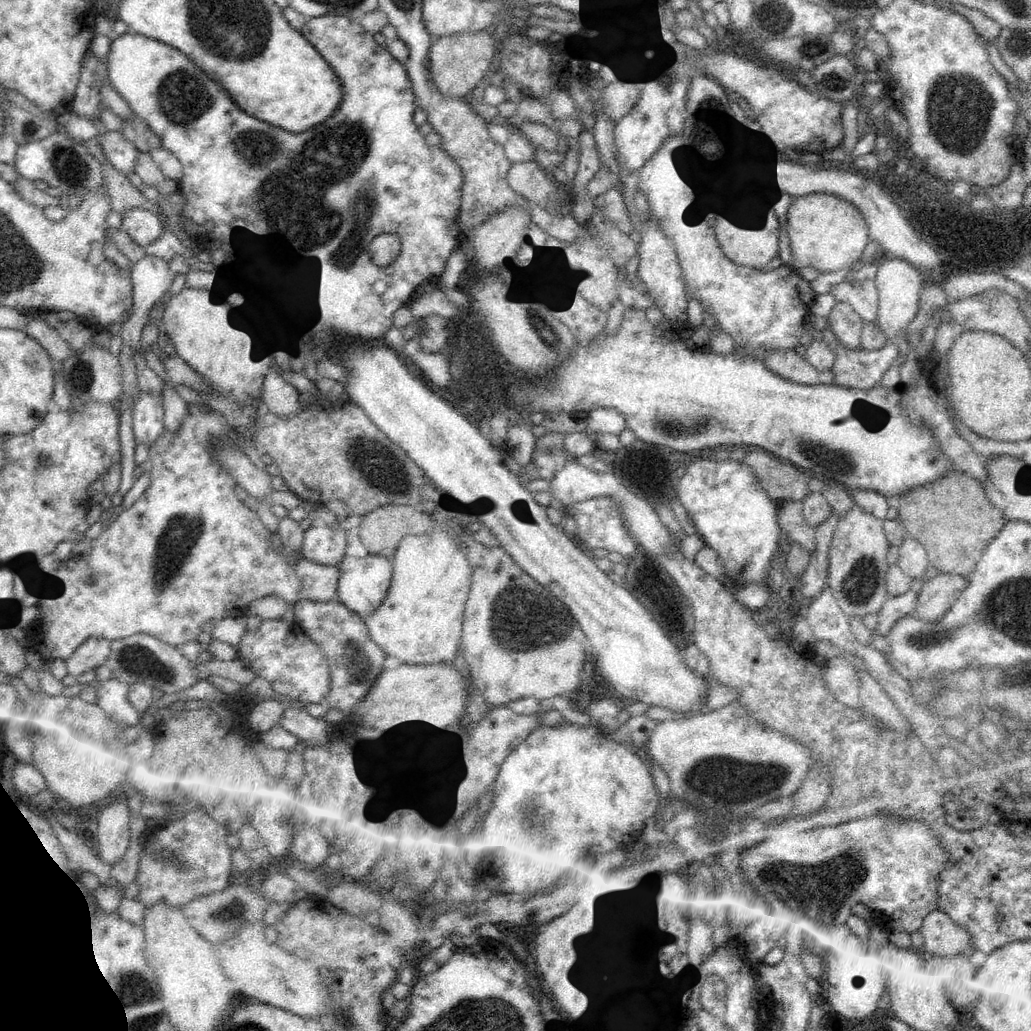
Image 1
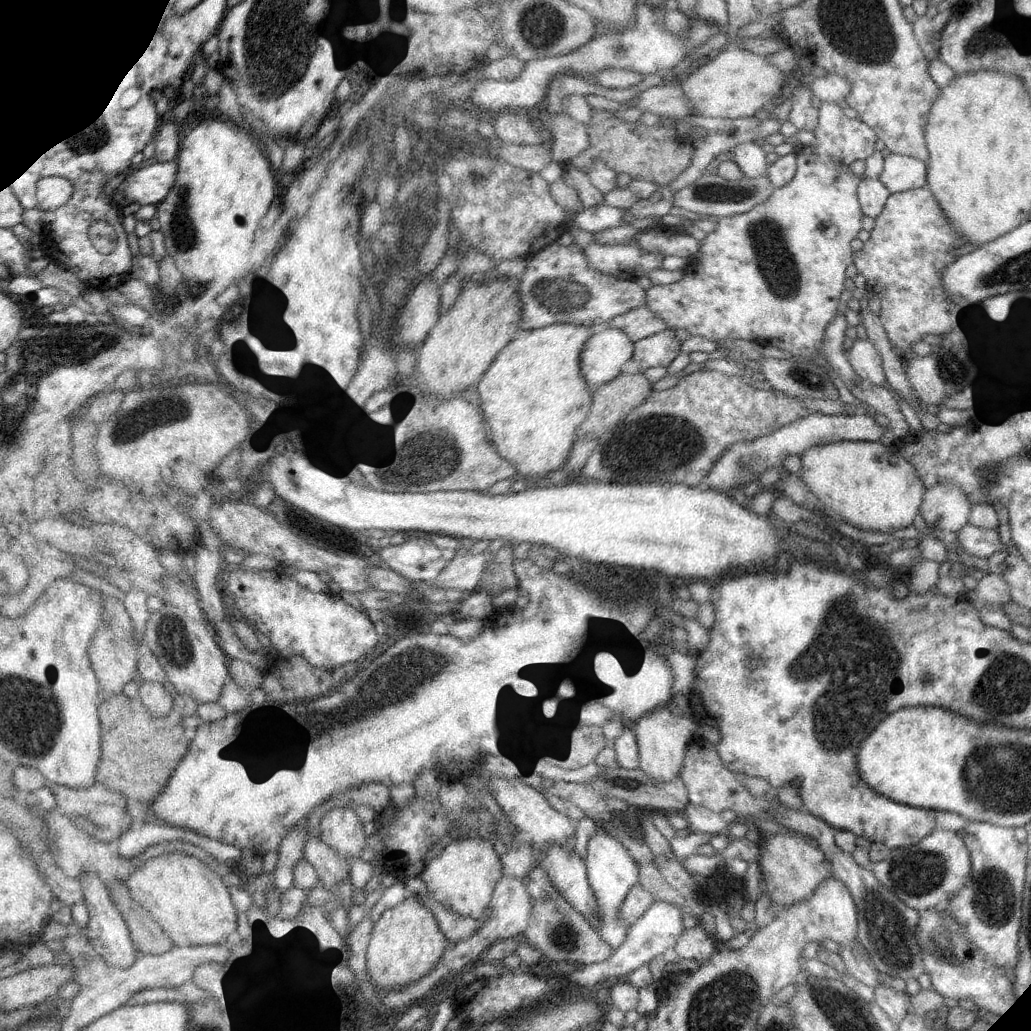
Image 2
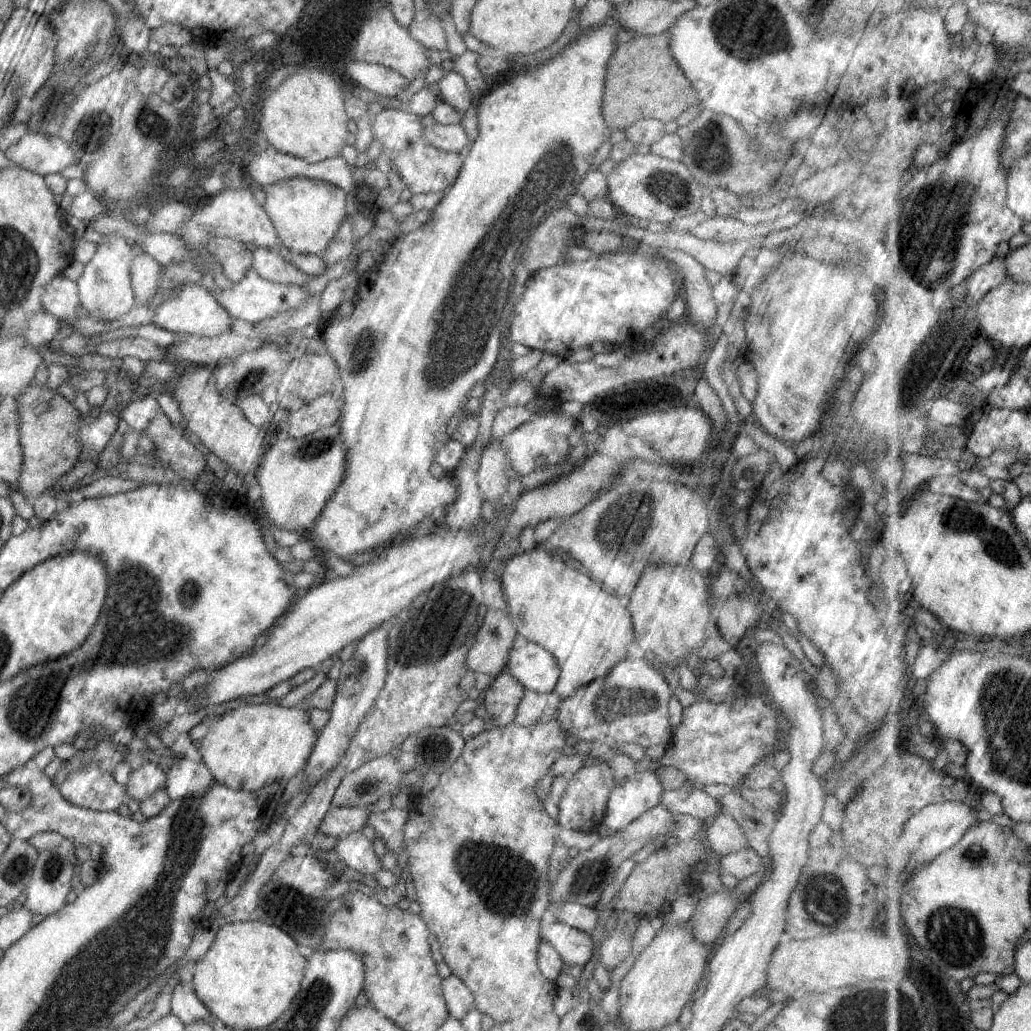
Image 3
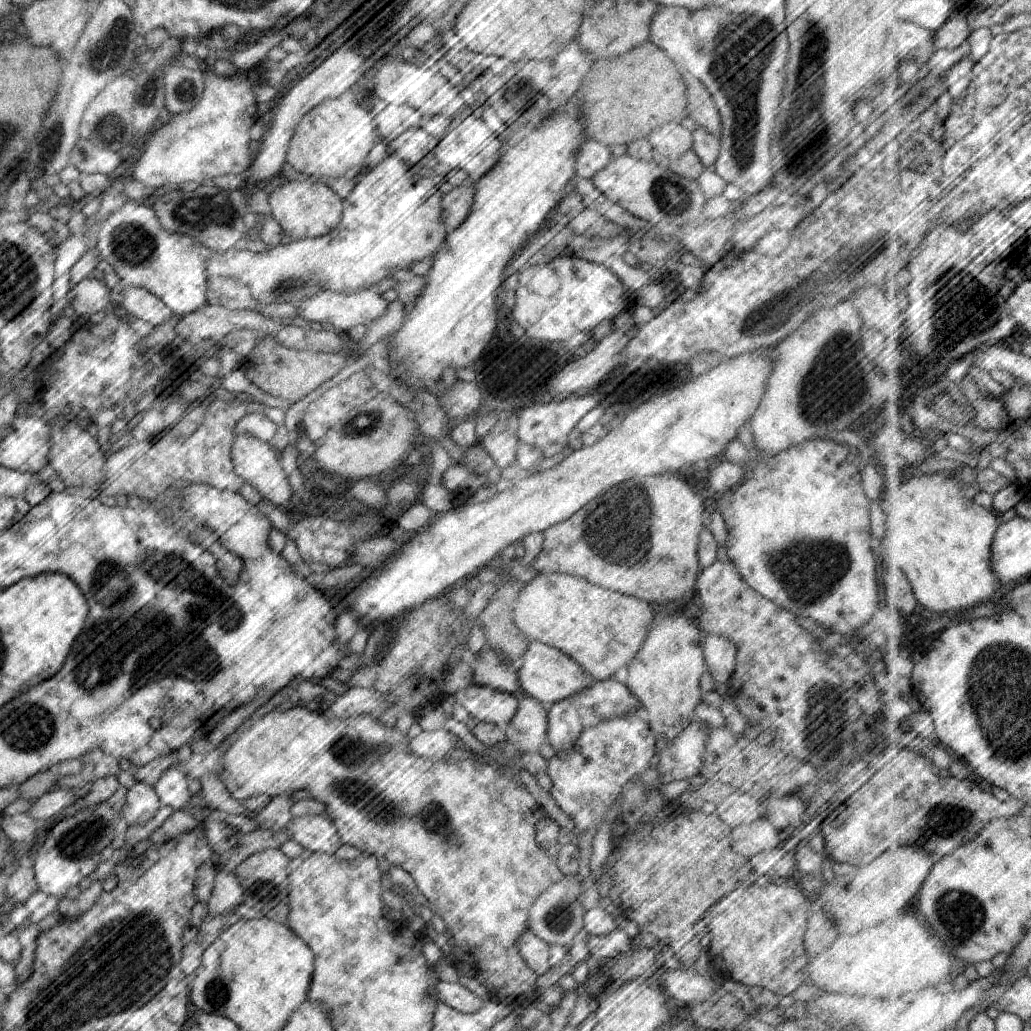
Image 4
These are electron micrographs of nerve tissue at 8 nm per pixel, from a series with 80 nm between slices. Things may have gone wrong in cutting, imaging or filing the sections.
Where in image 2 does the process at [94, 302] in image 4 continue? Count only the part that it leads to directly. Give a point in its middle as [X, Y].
[698, 943]

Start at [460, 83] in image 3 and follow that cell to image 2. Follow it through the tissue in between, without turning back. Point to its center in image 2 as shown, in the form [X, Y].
[292, 849]

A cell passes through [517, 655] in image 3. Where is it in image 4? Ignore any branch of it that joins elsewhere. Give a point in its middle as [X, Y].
[548, 676]

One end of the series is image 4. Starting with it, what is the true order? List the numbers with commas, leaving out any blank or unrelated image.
4, 1, 2, 3

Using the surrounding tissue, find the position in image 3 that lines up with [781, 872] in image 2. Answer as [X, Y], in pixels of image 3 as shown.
[63, 429]

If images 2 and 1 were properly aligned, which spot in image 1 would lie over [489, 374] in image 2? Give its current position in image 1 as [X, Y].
[437, 651]

